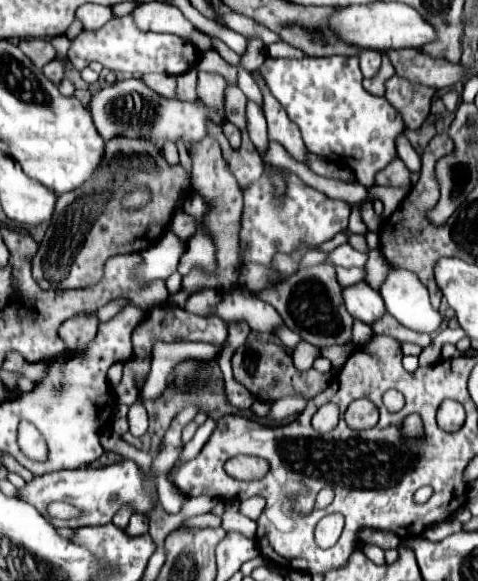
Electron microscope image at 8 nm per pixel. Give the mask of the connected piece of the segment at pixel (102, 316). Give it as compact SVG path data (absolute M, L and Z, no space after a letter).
M117 301L117 303L109 303L109 305L101 307L101 309L95 313L95 315L97 315L97 321L99 321L99 323L109 321L115 313L119 313L119 311L121 311L121 307L123 307L123 305L119 305L119 301Z

